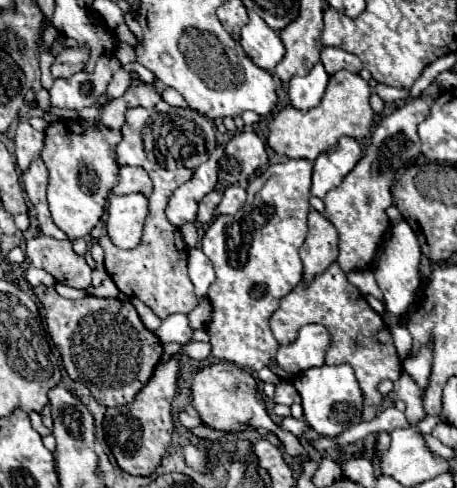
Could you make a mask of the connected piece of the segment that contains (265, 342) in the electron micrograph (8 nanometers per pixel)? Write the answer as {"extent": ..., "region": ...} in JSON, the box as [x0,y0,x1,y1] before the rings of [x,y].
{"extent":[201,160,311,380],"region":[[[287,160],[269,166],[265,174],[249,182],[245,206],[235,216],[219,216],[201,240],[201,250],[217,274],[207,290],[211,304],[211,322],[207,324],[211,356],[251,372],[267,366],[283,380],[291,380],[293,374],[273,364],[279,344],[269,330],[269,318],[279,308],[281,298],[303,278],[299,248],[307,236],[311,172],[309,160]]]}

